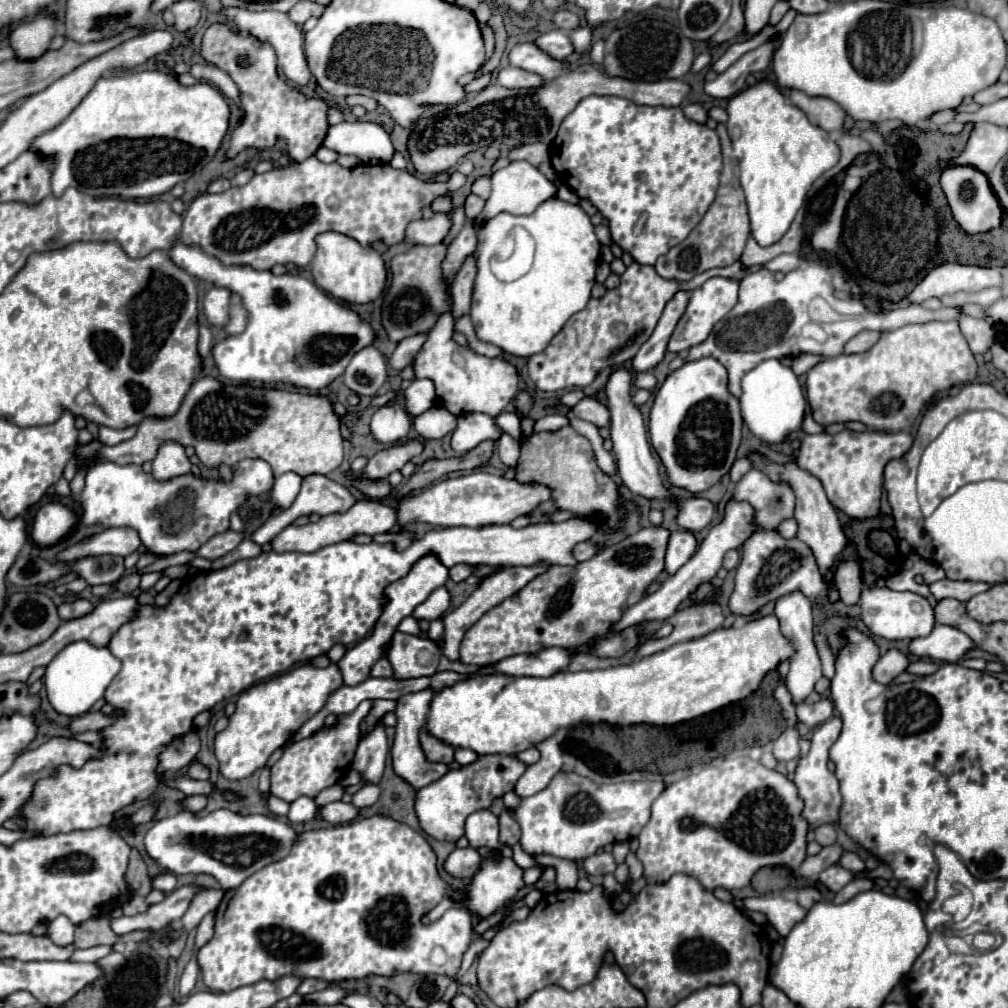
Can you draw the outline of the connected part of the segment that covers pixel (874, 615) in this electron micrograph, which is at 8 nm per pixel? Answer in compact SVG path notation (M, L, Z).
M864 587L860 595L862 607L862 621L872 631L872 635L884 639L916 639L926 637L934 627L934 609L932 605L920 597L918 593L910 591L892 591L888 587Z

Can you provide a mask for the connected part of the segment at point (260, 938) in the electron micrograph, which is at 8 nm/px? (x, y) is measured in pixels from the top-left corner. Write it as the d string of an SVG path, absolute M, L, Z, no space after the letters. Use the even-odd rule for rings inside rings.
M372 815L372 817L360 819L360 821L354 821L348 825L340 825L340 827L304 831L302 835L296 837L290 853L284 859L262 867L258 873L254 873L250 879L246 879L246 883L242 883L242 887L234 889L234 895L232 895L232 891L228 891L224 895L220 907L216 909L216 933L214 933L212 941L206 947L202 947L198 953L198 965L202 969L204 985L210 991L234 991L238 987L254 985L264 979L276 981L286 975L294 975L300 979L316 977L316 979L324 979L330 983L348 981L348 979L364 979L370 975L392 977L392 975L400 975L400 973L436 973L436 975L456 977L460 963L462 963L462 955L466 953L466 949L472 943L472 915L470 915L470 911L466 907L450 907L438 921L422 923L422 917L426 913L430 913L446 897L450 897L454 903L462 901L460 893L440 877L438 867L436 867L436 853L432 851L432 847L424 839L424 835L420 835L418 831L410 829L408 825L404 825L400 821L394 821L384 815Z

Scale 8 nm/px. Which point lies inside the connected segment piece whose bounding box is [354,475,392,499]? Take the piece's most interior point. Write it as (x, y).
(375, 490)

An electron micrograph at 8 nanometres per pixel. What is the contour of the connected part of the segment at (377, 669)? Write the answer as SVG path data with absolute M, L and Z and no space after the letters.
M380 657L374 667L370 669L370 675L372 677L392 677L392 667L390 667L390 661L386 657Z

